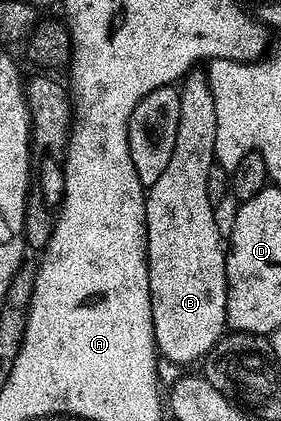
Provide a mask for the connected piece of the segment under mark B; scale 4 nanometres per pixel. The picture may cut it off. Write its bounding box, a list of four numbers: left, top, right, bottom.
[145,70,227,366]

